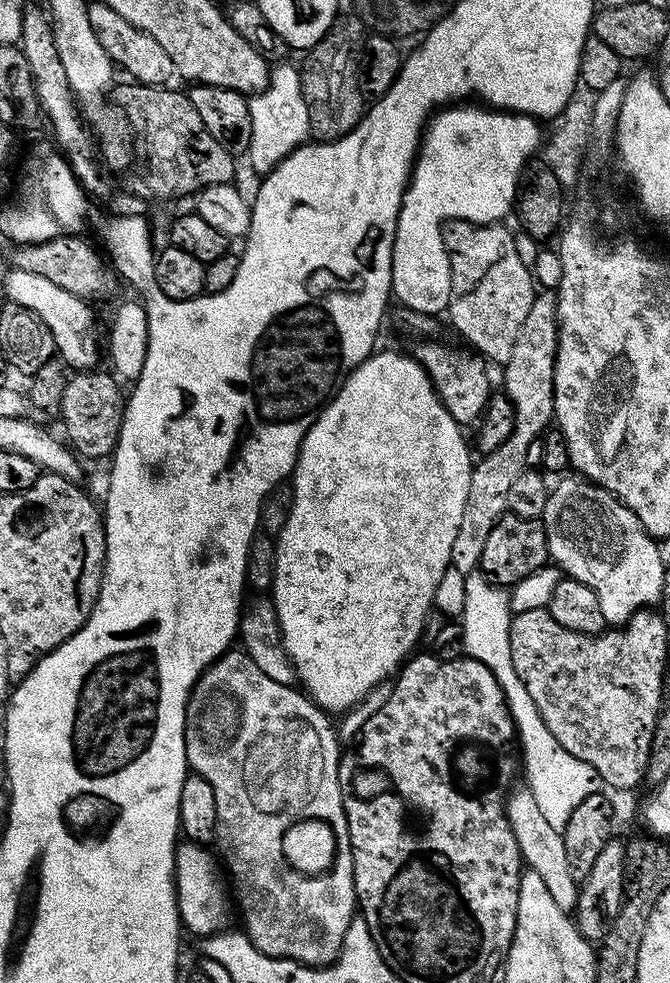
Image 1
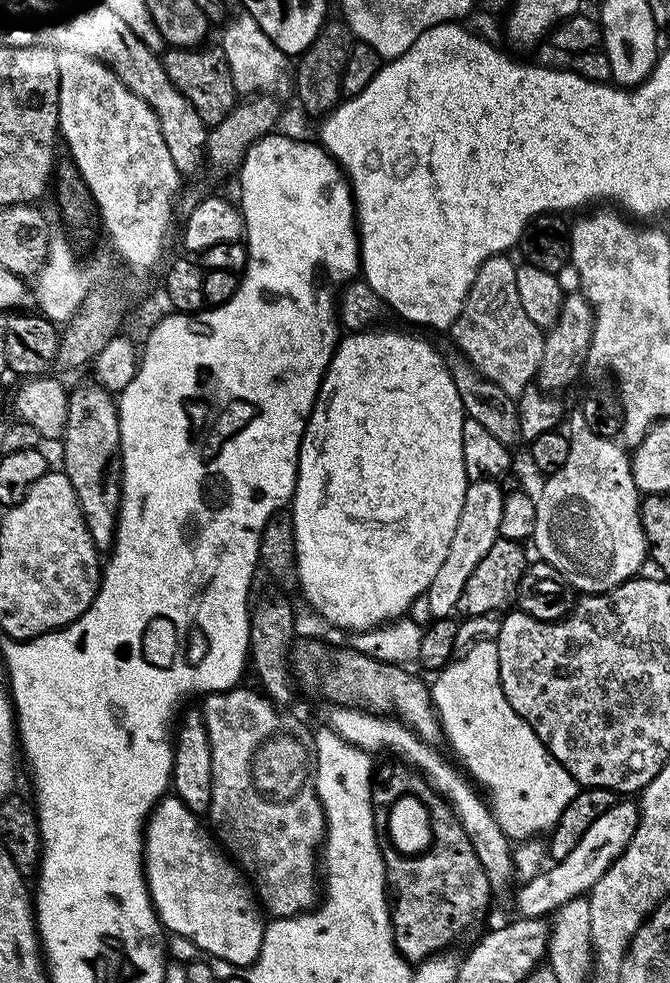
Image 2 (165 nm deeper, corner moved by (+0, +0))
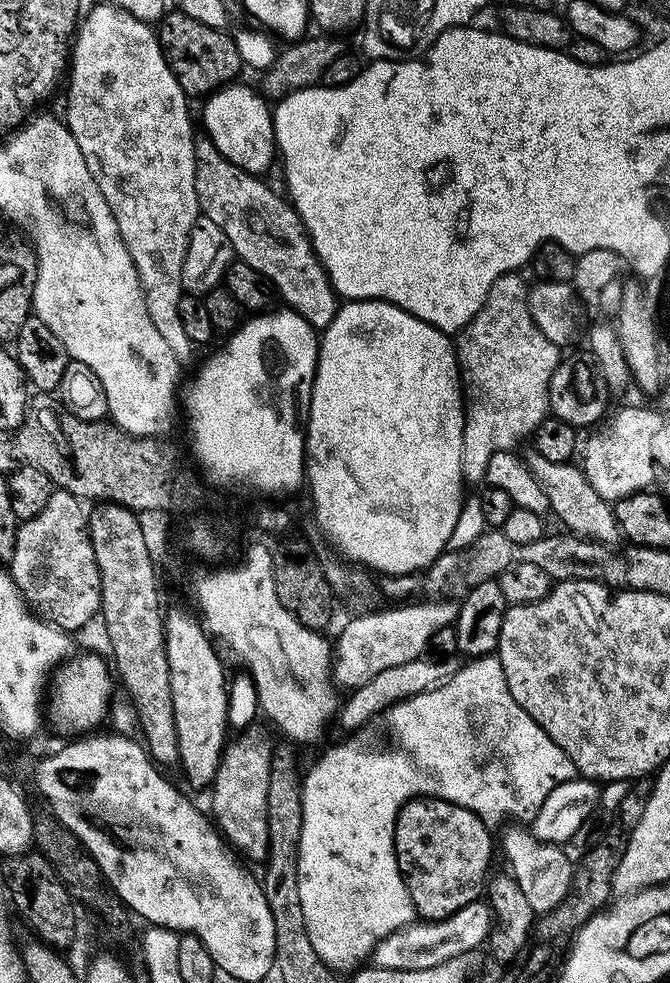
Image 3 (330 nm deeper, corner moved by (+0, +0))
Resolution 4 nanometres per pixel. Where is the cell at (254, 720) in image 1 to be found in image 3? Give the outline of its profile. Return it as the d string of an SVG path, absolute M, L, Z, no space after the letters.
M249 726L236 734L240 736L233 735L229 739L218 766L216 781L210 789L213 812L211 815L224 839L241 857L249 856L252 860L264 862L268 859L268 787L270 786L270 766L274 755L274 744L273 741L268 741L268 736L262 729L256 727Z

